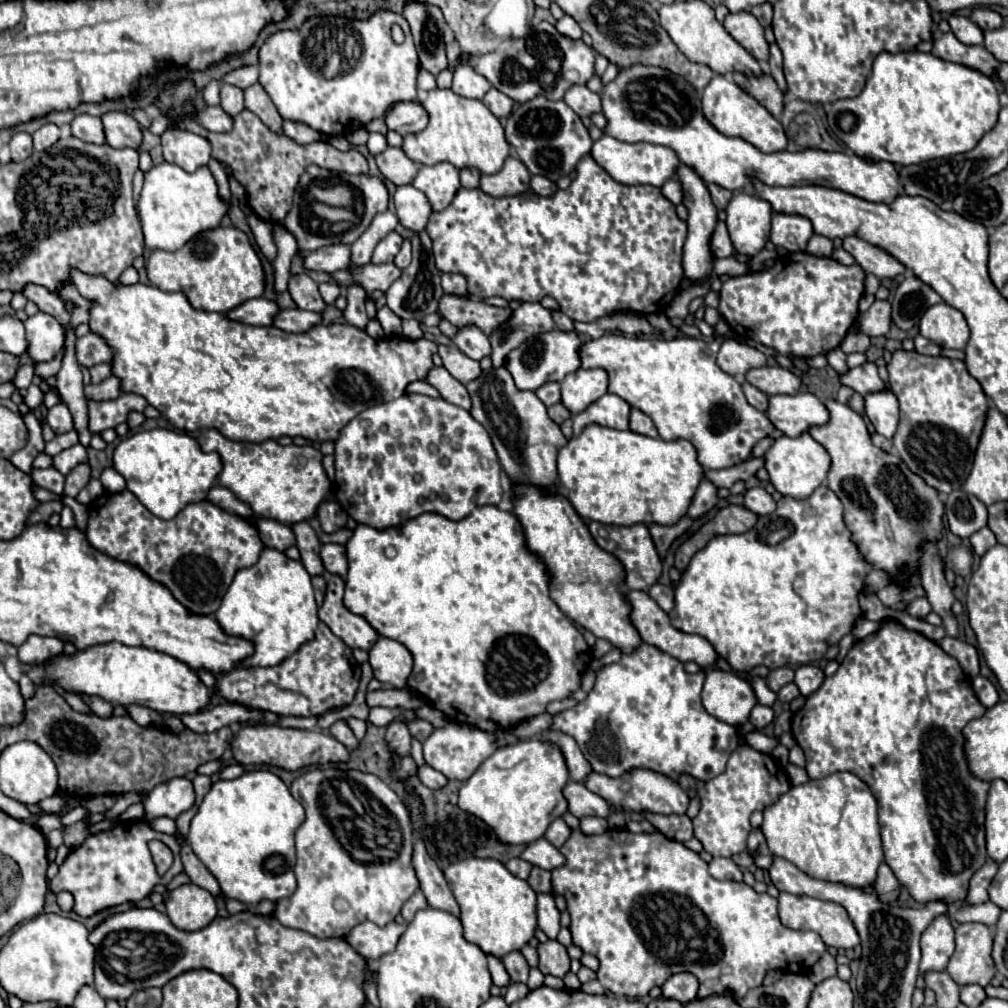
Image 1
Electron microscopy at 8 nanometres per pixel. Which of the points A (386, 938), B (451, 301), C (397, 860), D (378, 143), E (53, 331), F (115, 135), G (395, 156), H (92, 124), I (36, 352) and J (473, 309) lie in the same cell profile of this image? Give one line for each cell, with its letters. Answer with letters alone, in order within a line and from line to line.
A
B J
C
D
E I
F
G
H

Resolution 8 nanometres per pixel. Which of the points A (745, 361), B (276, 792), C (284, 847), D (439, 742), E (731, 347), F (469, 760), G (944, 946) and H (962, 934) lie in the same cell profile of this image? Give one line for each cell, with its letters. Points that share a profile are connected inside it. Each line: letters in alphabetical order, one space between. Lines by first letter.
A E
B C
D F
G
H

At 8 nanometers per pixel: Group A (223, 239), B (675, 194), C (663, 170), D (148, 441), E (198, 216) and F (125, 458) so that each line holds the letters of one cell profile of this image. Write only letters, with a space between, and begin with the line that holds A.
A
B
C
D F
E

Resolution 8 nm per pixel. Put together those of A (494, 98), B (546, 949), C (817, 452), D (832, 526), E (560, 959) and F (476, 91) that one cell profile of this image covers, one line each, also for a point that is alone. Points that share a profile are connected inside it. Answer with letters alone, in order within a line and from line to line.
A
B E
C
D
F

